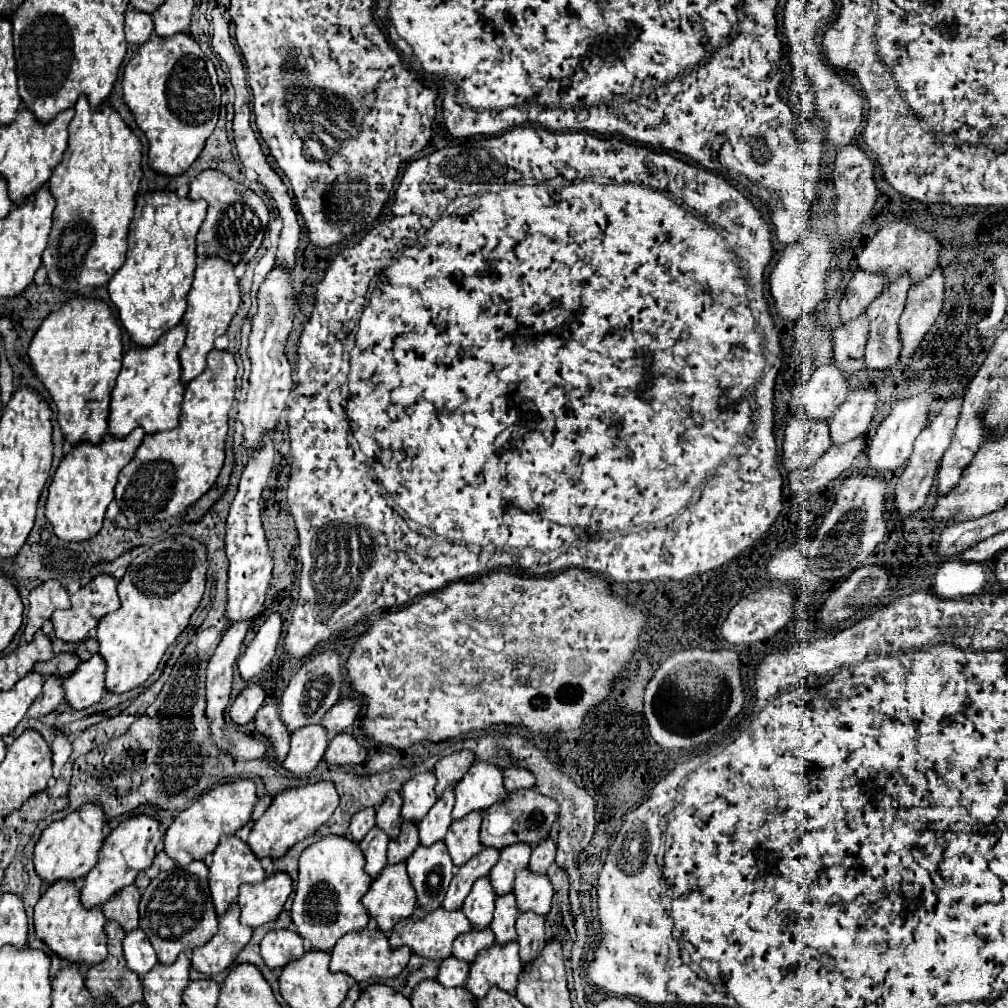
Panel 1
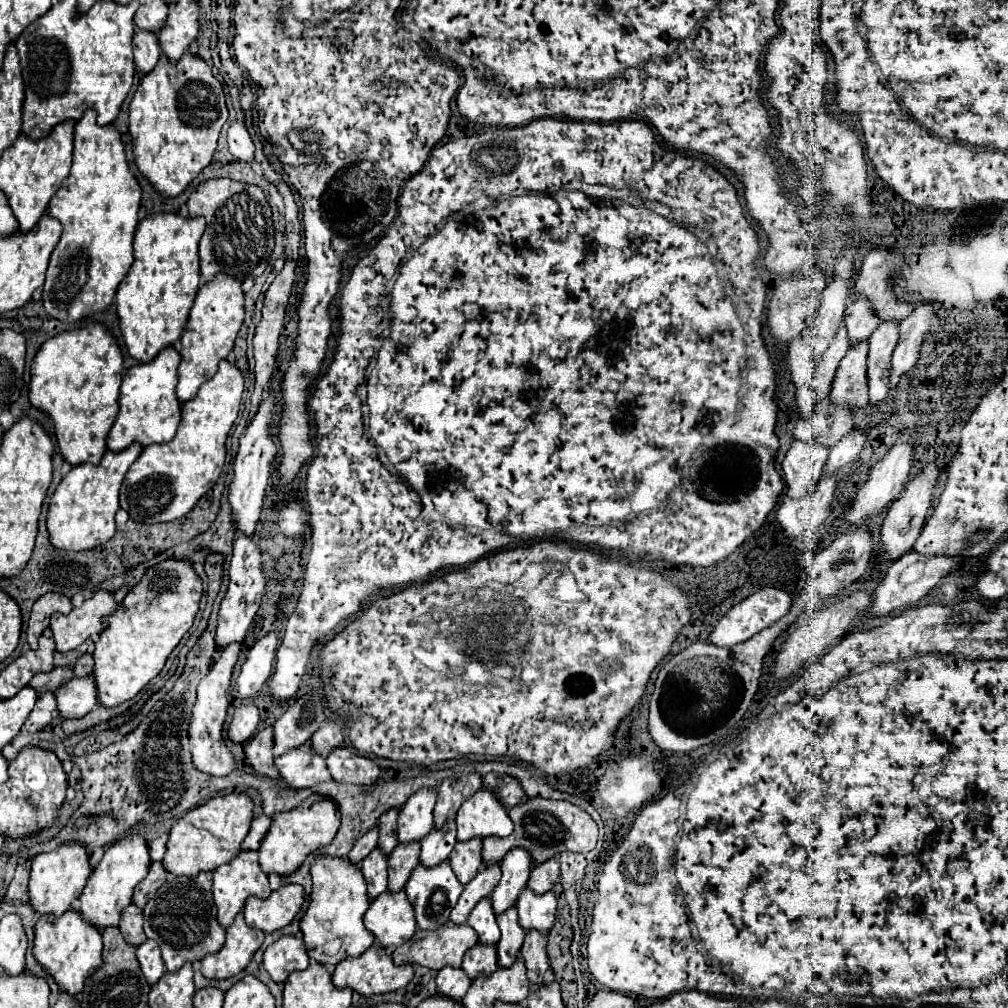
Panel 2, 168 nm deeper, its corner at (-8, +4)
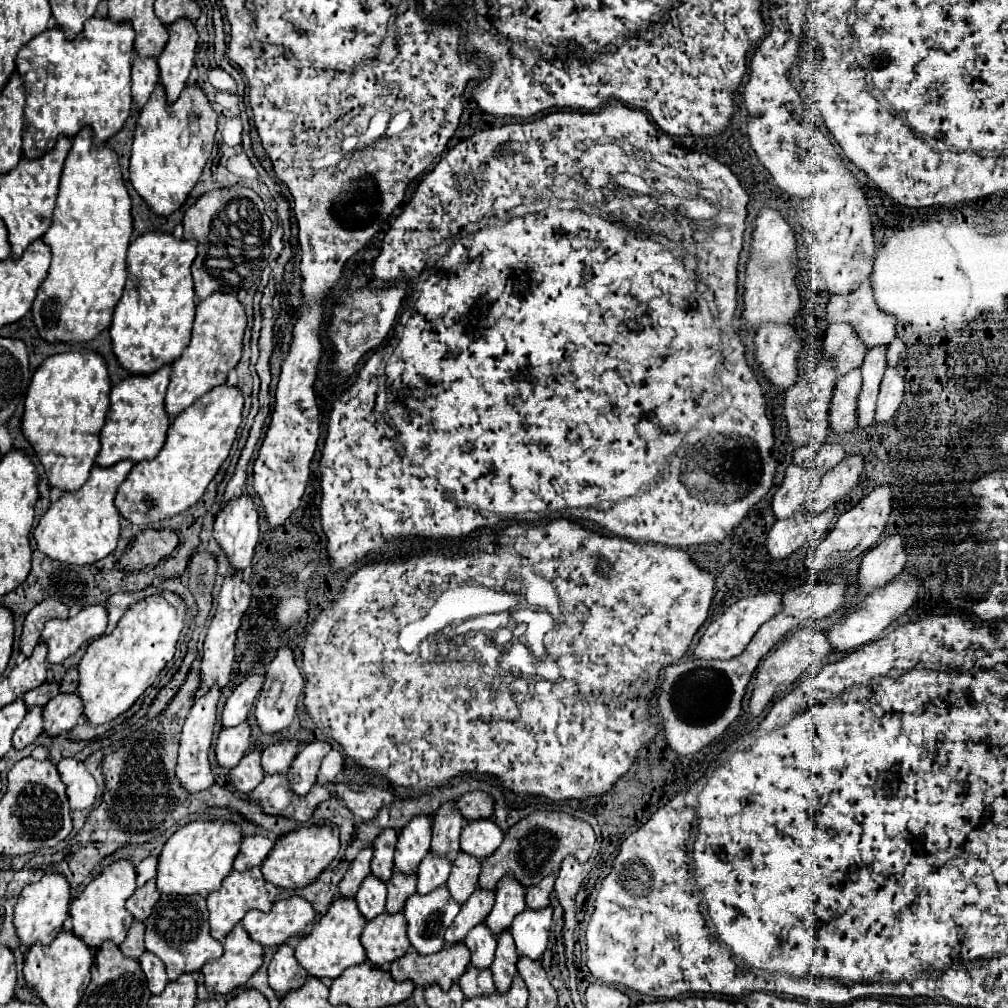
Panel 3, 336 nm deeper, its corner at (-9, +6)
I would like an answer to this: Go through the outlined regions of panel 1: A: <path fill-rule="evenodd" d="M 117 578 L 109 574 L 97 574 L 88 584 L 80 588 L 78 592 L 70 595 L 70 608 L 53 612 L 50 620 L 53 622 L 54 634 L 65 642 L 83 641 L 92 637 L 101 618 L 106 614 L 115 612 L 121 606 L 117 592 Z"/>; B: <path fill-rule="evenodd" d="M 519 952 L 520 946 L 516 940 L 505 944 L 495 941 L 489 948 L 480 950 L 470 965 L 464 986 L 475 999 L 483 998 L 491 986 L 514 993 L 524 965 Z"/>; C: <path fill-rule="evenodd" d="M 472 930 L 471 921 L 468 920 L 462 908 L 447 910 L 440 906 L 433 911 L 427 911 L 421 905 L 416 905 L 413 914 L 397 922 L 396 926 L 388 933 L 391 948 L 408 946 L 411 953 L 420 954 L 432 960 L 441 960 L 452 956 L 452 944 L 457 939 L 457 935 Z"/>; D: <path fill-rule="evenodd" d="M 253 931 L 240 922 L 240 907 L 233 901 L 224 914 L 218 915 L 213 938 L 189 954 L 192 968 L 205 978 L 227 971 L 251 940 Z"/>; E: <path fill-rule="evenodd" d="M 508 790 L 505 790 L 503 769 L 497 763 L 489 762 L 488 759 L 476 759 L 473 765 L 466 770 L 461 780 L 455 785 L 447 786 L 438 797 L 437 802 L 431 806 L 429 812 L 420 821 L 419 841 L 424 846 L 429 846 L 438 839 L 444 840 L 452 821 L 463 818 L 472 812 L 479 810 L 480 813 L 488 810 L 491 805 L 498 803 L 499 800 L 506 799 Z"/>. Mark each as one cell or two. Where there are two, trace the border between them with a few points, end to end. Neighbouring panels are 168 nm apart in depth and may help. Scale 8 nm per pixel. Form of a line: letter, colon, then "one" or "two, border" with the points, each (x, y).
A: one
B: one
C: one
D: one
E: two, border (454, 785), (453, 793), (455, 800), (451, 810), (452, 820)

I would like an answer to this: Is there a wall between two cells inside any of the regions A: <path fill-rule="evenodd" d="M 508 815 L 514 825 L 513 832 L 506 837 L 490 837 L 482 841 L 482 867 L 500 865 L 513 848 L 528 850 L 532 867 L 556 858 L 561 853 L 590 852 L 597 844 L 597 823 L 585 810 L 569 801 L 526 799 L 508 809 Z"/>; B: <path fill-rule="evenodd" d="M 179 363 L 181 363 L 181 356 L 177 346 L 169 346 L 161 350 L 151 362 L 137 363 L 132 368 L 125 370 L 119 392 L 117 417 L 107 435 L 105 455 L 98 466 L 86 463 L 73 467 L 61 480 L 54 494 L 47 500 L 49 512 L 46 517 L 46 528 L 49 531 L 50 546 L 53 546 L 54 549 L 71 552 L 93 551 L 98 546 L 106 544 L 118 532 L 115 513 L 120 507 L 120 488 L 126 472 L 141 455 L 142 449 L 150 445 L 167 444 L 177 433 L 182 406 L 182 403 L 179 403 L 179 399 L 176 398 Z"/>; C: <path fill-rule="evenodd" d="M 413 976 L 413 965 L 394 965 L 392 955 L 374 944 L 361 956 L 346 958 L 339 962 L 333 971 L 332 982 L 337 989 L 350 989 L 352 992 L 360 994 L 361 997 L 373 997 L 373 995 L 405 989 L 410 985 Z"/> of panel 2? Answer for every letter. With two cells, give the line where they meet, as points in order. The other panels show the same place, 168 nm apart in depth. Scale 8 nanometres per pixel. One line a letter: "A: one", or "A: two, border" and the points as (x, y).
A: one
B: two, border (142, 448), (138, 444), (131, 444), (119, 452), (107, 450)
C: one

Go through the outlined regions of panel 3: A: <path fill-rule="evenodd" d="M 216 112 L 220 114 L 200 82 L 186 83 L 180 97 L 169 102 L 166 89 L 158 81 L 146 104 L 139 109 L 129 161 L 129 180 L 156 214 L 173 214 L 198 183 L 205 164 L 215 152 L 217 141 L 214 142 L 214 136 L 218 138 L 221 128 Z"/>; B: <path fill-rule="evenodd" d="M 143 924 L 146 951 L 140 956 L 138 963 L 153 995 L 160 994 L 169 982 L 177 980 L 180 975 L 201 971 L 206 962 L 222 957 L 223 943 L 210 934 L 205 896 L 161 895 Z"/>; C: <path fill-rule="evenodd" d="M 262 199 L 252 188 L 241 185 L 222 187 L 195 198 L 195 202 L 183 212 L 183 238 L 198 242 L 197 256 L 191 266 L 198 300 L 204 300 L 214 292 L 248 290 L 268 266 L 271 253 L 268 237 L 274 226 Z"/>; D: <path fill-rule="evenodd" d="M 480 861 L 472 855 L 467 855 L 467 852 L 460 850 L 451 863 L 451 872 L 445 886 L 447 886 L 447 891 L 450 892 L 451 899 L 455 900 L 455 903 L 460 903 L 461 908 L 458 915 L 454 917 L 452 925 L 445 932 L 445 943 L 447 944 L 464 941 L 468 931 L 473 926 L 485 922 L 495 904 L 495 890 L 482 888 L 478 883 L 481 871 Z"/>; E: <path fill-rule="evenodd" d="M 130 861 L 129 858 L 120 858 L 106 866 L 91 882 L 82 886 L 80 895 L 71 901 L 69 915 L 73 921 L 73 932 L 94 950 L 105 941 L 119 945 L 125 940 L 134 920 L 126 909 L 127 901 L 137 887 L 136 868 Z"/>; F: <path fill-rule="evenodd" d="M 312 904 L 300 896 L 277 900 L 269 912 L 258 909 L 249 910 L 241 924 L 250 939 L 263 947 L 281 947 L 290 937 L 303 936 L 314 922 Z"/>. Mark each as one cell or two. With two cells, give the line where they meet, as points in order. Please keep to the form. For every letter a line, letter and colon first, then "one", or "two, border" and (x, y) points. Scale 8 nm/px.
A: one
B: two, border (146, 951), (151, 951), (162, 962), (169, 981)
C: one
D: two, border (478, 884), (468, 898), (460, 904)
E: one
F: one

